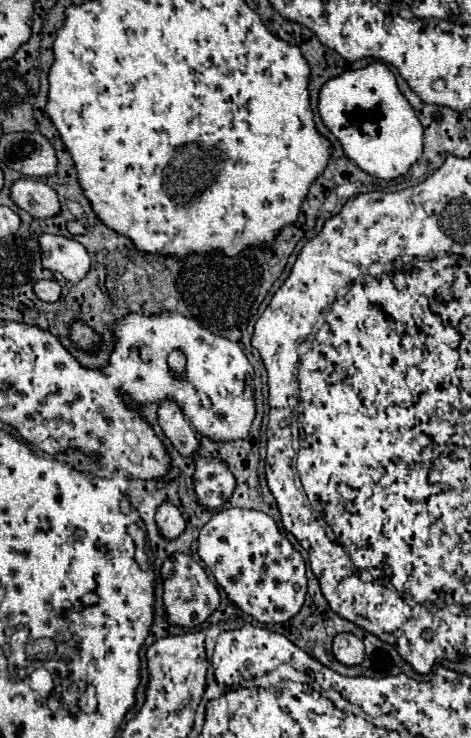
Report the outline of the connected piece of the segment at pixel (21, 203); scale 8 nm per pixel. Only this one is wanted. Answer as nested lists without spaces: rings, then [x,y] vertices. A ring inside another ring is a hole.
[[[20,178],[10,188],[12,202],[36,218],[50,218],[58,214],[60,204],[56,192],[34,178]]]

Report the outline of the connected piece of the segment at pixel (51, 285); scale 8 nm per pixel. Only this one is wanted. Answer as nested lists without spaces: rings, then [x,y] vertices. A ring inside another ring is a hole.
[[[38,280],[34,284],[34,292],[44,302],[56,302],[60,298],[60,286],[54,280]]]

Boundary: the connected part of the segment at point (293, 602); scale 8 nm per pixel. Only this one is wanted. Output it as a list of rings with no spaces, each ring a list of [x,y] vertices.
[[[226,508],[218,510],[200,530],[198,536],[198,554],[214,574],[216,582],[224,588],[228,598],[246,614],[256,618],[262,624],[282,624],[300,612],[307,594],[306,562],[300,552],[290,544],[290,540],[280,534],[276,522],[256,510],[246,508]]]

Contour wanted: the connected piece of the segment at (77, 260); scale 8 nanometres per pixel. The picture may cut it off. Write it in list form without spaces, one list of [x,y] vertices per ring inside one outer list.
[[[42,234],[38,242],[42,248],[44,268],[60,272],[70,282],[78,282],[86,276],[90,268],[90,256],[80,242],[58,234]]]

